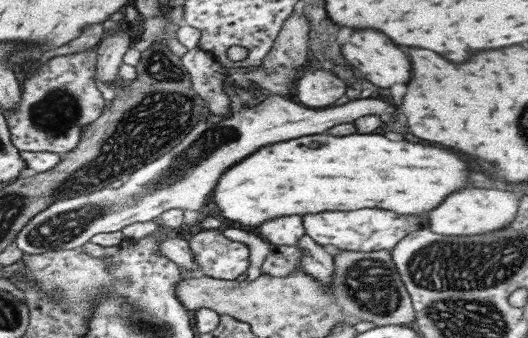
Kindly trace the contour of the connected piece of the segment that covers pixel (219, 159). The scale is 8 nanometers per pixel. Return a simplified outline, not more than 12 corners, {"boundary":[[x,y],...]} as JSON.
{"boundary":[[266,95],[202,120],[116,189],[58,200],[24,254],[87,245],[163,213],[200,212],[265,144],[393,112],[371,96],[311,110]]}

